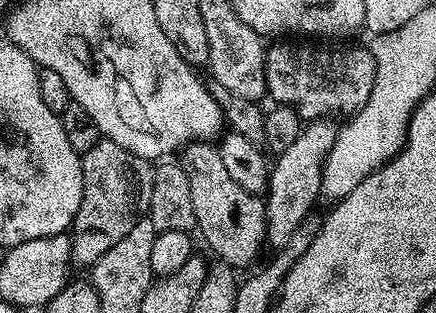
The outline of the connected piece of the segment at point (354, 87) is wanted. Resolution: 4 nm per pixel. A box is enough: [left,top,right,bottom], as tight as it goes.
[265,44,375,120]

